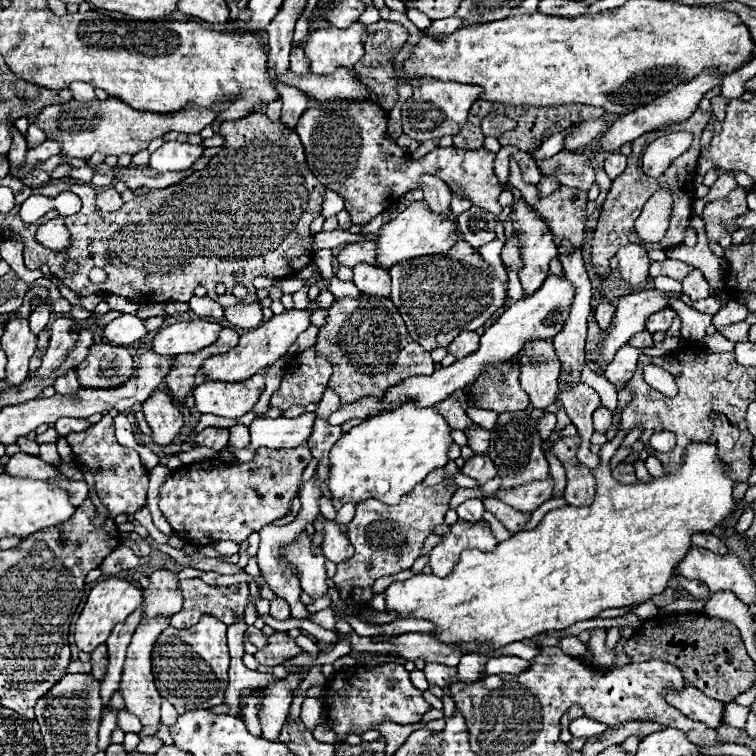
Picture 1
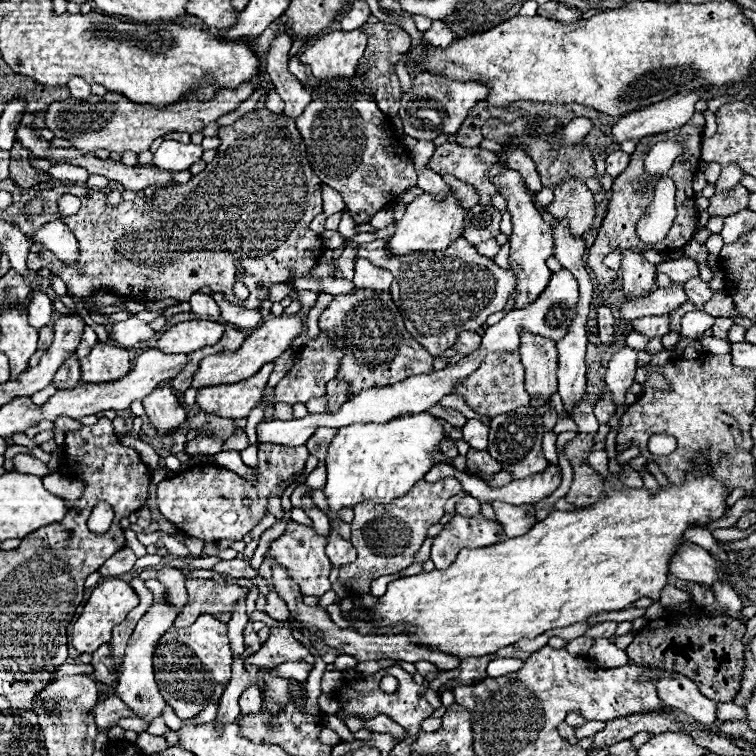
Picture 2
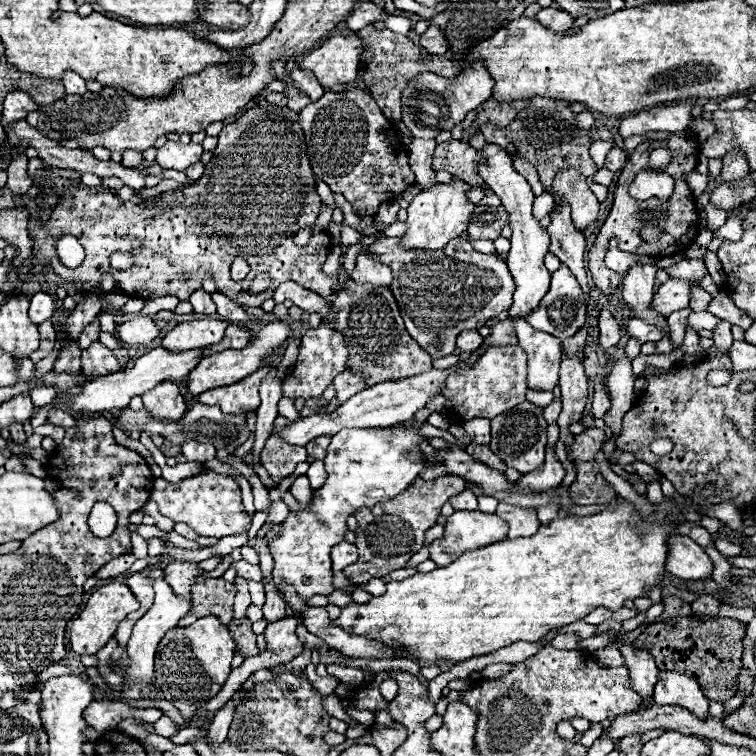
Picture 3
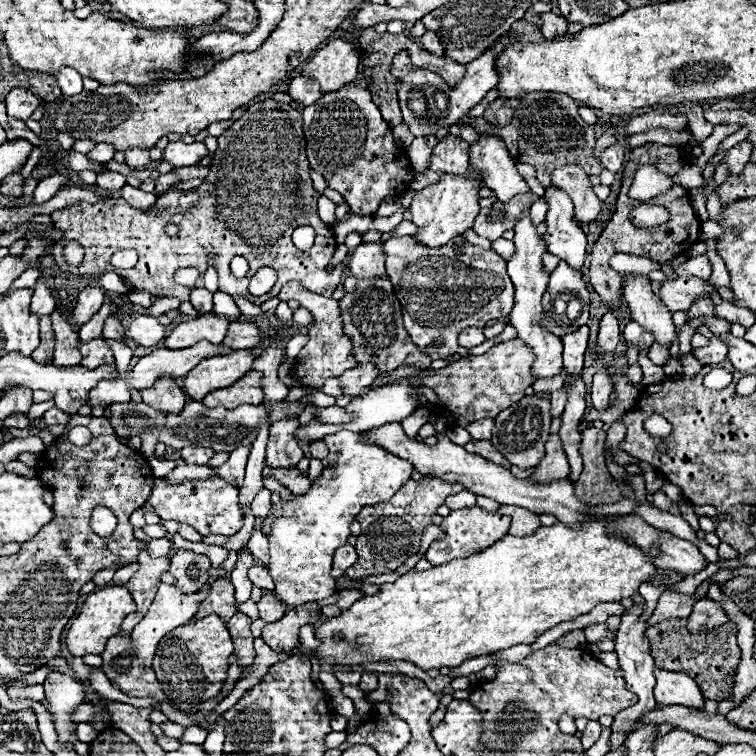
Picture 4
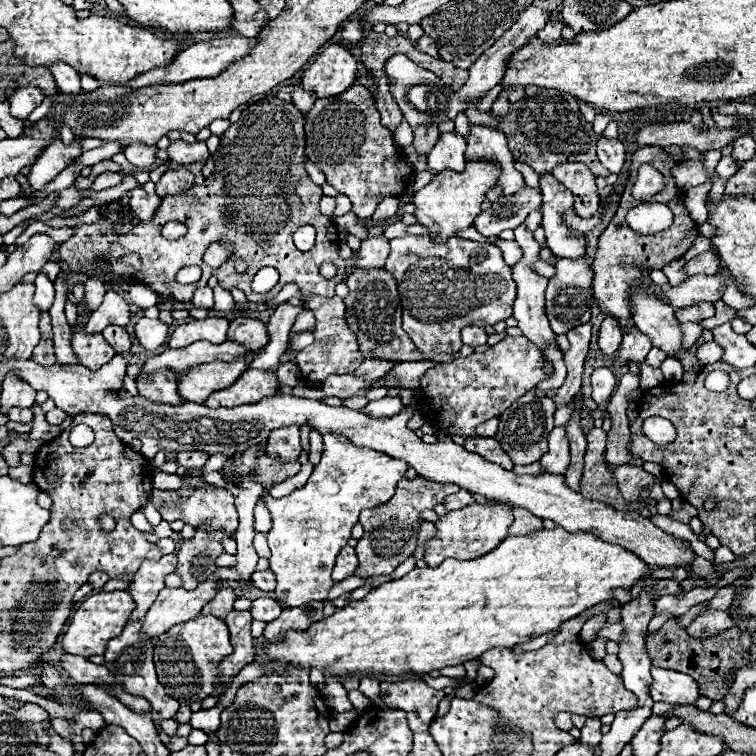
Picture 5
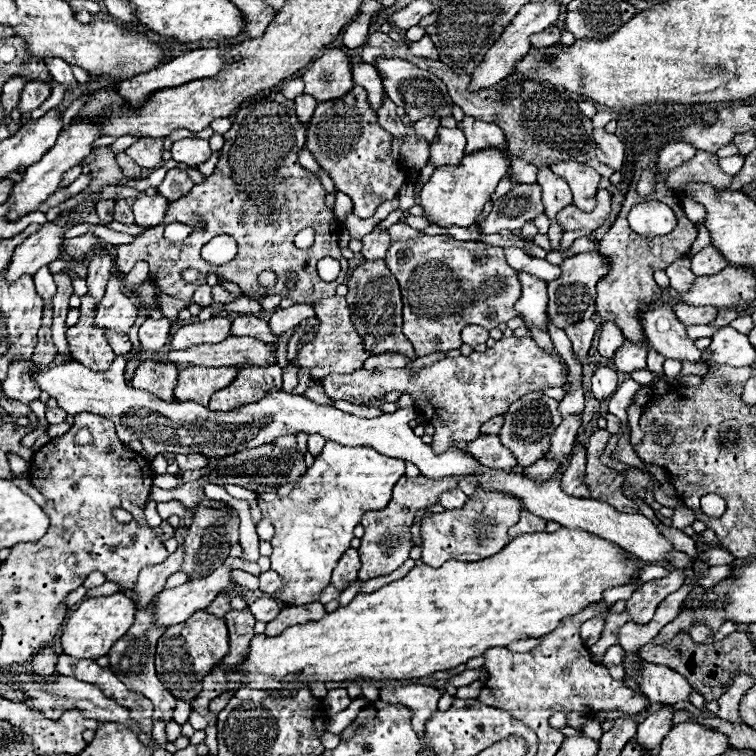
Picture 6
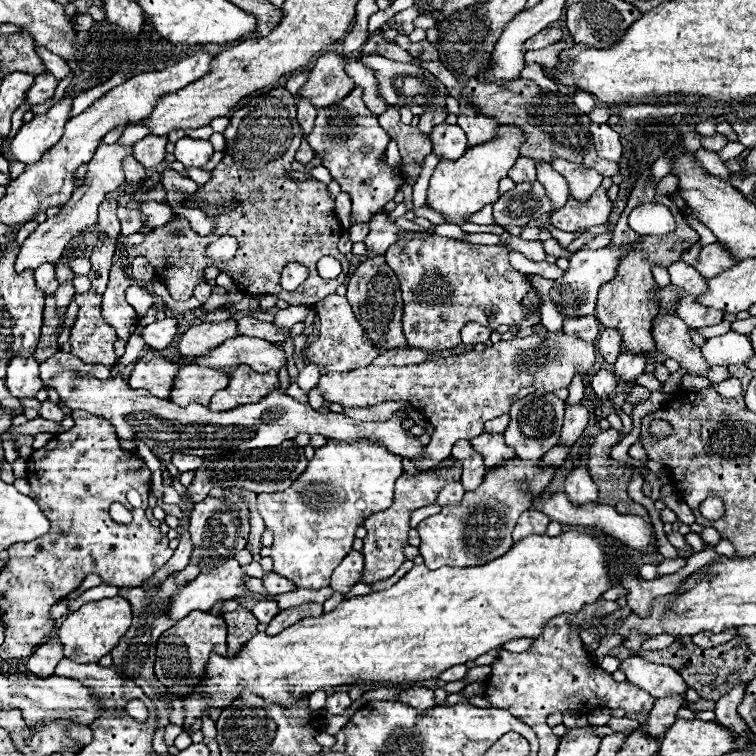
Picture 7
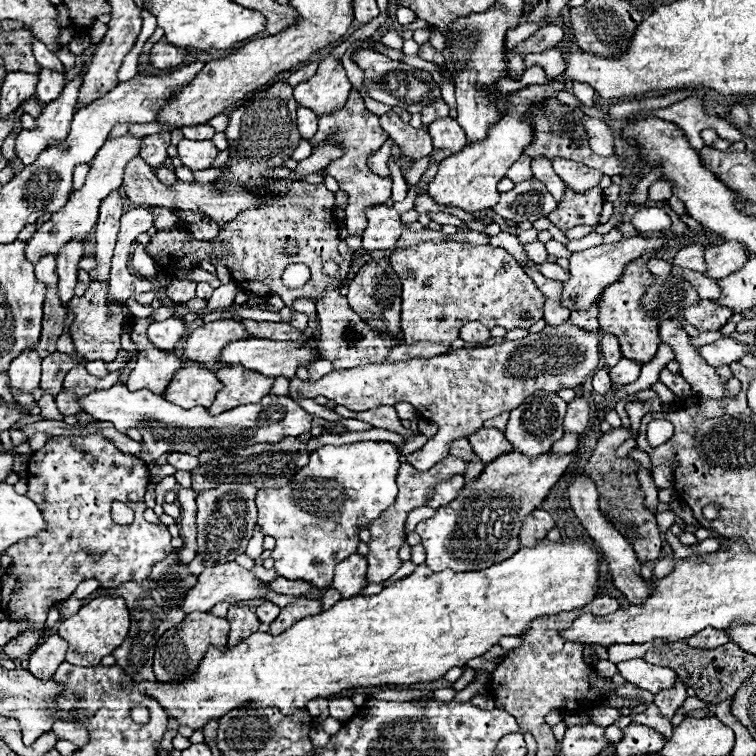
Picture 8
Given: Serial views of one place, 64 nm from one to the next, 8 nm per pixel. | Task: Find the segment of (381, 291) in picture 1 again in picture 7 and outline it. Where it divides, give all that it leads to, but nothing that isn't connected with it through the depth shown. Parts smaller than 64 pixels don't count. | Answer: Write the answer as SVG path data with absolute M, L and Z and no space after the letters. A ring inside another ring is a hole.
M388 210L374 212L368 226L370 226L370 232L368 232L364 244L372 252L384 254L398 240L398 234L396 234L398 226L396 226L394 220L390 220L390 212Z

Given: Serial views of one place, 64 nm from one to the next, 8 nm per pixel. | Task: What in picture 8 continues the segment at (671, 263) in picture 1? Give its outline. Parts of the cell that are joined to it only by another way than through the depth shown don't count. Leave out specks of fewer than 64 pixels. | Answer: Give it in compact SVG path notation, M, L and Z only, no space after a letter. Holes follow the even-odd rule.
M720 244L720 246L712 246L706 248L704 252L706 258L706 266L708 266L708 276L714 280L720 280L724 276L730 276L732 272L740 270L746 262L748 262L748 252L744 252L742 244Z

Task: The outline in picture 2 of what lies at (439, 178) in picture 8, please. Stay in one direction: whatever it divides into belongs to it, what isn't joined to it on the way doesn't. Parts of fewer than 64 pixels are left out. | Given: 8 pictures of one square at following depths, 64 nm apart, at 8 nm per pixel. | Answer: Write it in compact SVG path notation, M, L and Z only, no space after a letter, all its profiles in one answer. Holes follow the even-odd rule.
M454 192L450 196L446 196L444 200L436 200L430 194L420 194L418 198L414 198L414 202L408 204L404 218L400 222L396 222L396 232L392 238L388 238L388 250L390 254L408 254L408 252L438 252L448 248L448 244L462 236L464 232L464 216L466 216L466 208L460 206L460 202L456 200Z

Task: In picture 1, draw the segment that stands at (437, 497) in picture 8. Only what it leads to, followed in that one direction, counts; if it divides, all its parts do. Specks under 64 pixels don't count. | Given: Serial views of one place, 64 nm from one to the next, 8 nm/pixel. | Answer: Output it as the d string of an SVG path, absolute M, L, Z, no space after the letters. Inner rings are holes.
M468 498L466 502L462 502L458 508L456 508L458 516L462 520L468 520L468 522L476 522L476 520L482 520L484 516L484 506L482 506L482 500L478 498Z

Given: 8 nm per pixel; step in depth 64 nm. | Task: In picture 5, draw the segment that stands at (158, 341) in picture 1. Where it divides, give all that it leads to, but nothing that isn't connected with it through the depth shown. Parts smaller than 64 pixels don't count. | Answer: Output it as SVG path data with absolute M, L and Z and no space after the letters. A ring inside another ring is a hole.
M206 318L206 320L194 320L188 324L182 324L172 332L168 340L168 348L184 348L200 340L222 344L228 338L226 336L228 324L230 324L228 318Z

